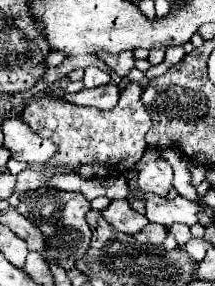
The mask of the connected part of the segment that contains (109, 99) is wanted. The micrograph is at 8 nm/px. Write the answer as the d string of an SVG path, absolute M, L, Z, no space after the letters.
M106 84L106 86L98 86L92 90L80 90L76 94L64 94L66 102L78 104L78 106L92 106L98 110L112 110L118 104L120 98L120 88L114 84Z

